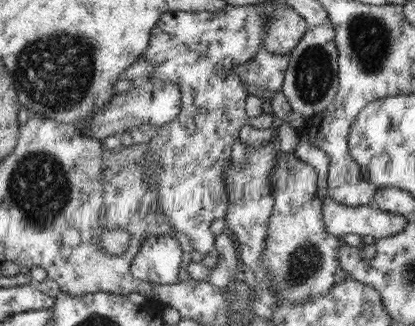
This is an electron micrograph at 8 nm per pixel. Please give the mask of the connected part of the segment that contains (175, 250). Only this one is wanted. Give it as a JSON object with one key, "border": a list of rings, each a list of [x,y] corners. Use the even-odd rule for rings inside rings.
{"border":[[[149,235],[132,259],[131,274],[146,283],[170,285],[182,271],[184,252],[172,235]]]}

